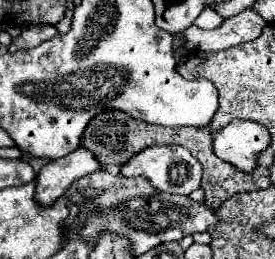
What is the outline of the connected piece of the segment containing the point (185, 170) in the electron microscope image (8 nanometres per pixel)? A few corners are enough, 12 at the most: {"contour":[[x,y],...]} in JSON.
{"contour":[[181,145],[147,147],[121,167],[157,191],[191,195],[201,163]]}

